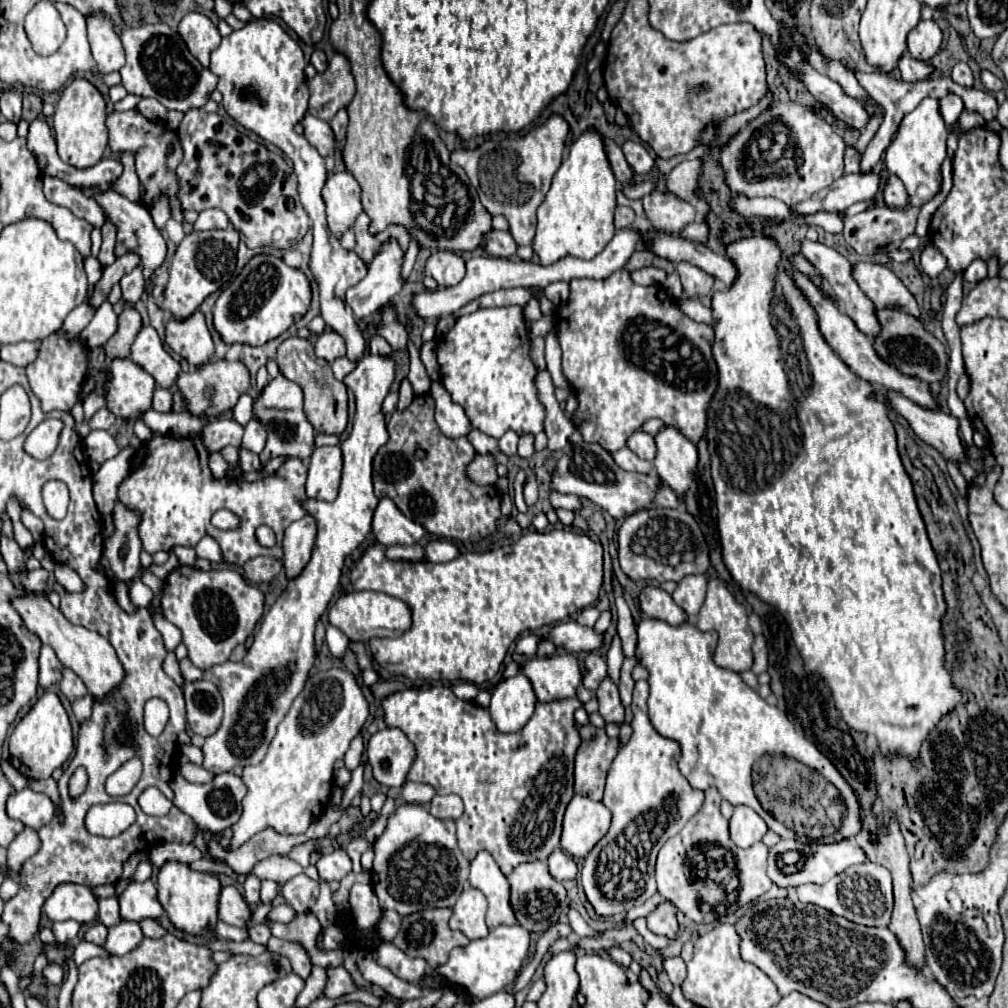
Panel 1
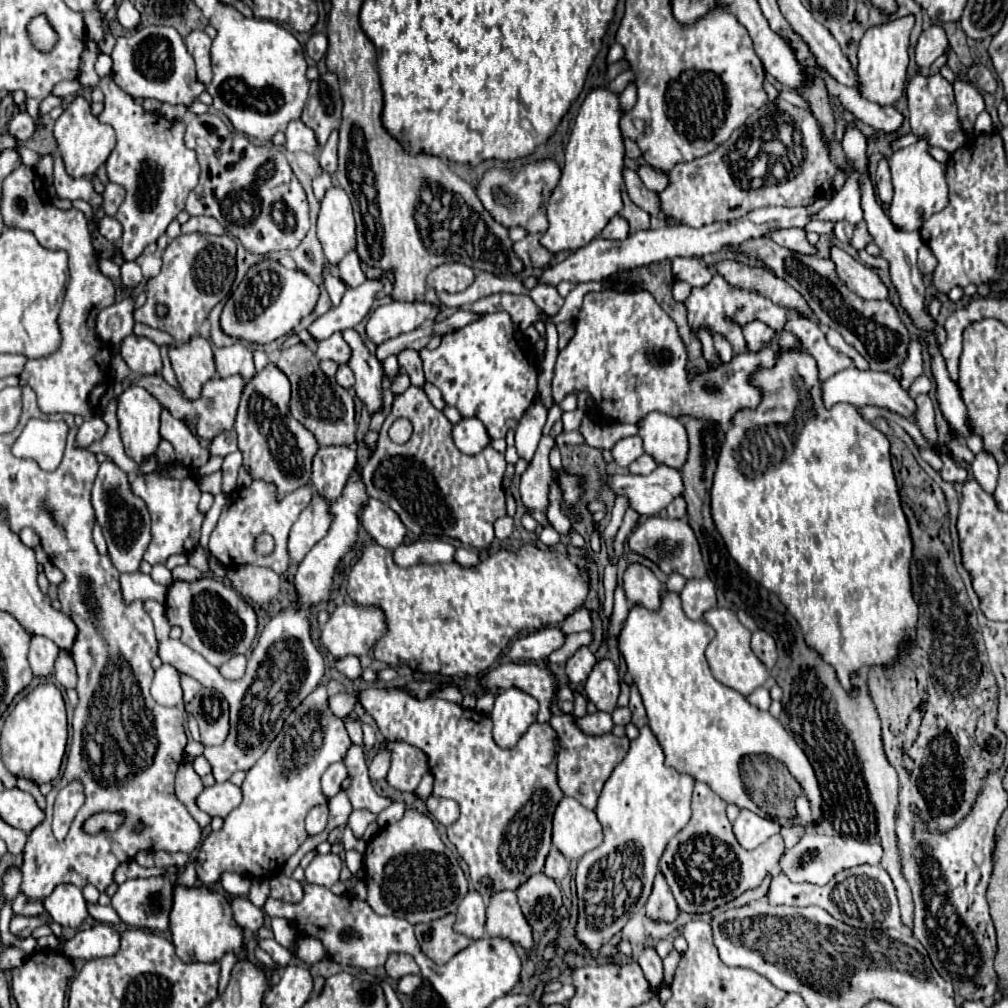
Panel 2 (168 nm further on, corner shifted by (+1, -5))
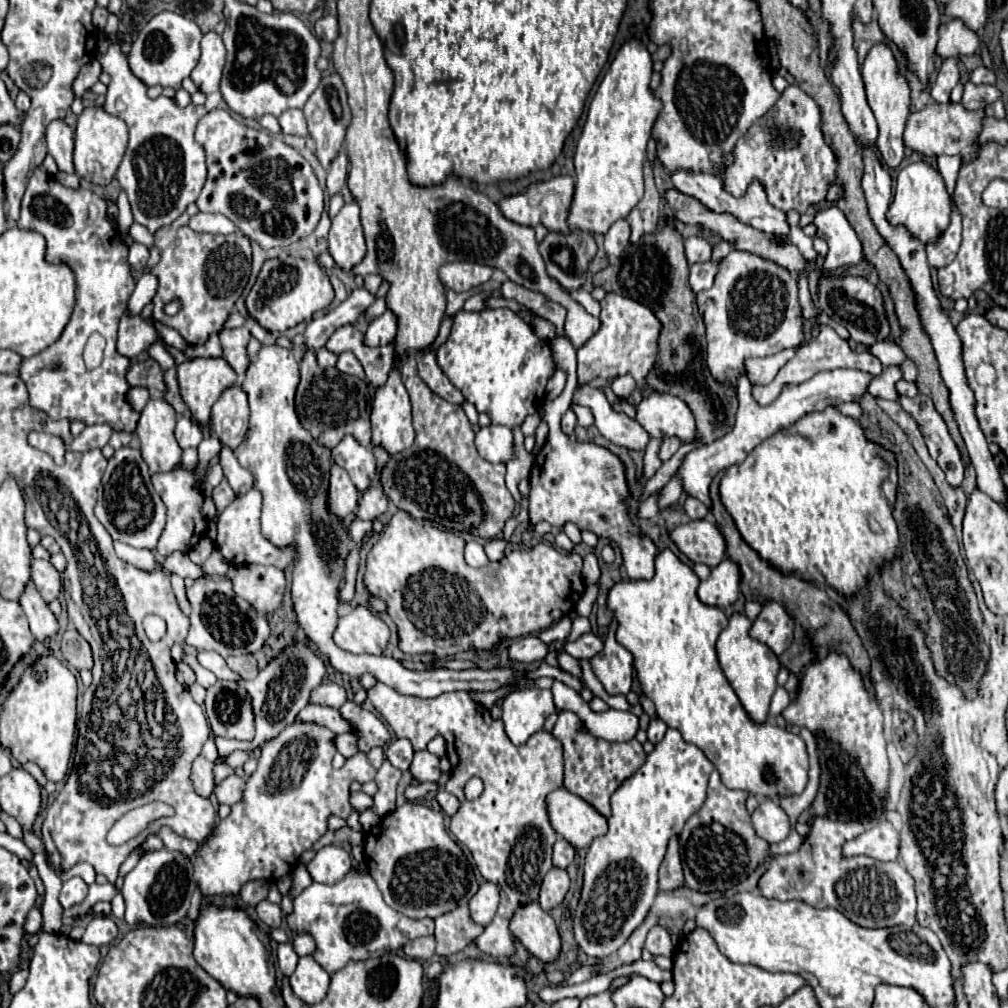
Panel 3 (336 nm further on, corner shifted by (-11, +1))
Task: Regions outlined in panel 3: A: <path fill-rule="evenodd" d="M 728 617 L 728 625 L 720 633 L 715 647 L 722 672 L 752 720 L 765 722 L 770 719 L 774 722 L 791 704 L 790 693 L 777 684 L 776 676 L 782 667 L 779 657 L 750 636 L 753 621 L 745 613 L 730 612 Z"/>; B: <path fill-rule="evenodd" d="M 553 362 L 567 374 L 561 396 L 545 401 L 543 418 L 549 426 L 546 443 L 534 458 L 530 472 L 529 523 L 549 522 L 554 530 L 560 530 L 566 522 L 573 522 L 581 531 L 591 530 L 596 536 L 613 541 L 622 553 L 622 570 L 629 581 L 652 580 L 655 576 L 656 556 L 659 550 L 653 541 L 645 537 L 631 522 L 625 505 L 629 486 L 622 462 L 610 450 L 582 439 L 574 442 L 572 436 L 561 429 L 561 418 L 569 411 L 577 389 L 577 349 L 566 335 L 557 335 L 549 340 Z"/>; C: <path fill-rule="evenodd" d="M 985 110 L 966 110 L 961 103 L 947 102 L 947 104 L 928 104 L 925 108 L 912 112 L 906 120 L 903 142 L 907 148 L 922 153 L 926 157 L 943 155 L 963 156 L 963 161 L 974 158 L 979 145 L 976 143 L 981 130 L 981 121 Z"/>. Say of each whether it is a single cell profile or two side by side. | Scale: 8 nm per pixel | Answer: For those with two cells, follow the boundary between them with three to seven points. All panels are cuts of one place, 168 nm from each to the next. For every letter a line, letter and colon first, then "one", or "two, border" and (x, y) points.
A: two, border (778, 685), (769, 699), (768, 718)
B: one
C: one

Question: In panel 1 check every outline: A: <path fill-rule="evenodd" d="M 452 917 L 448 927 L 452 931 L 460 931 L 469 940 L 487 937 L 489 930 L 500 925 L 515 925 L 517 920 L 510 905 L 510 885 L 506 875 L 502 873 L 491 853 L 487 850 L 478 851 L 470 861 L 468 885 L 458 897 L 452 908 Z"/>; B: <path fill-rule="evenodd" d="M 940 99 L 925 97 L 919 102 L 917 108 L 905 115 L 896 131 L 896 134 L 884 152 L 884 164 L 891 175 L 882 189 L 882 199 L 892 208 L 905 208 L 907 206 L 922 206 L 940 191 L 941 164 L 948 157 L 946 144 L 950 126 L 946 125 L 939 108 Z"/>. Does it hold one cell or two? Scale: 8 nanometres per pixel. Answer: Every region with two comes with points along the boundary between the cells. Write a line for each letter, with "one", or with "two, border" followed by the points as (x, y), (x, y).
A: two, border (468, 885), (477, 888), (486, 899), (485, 924), (488, 930)
B: two, border (891, 174), (894, 174), (904, 185), (910, 205)

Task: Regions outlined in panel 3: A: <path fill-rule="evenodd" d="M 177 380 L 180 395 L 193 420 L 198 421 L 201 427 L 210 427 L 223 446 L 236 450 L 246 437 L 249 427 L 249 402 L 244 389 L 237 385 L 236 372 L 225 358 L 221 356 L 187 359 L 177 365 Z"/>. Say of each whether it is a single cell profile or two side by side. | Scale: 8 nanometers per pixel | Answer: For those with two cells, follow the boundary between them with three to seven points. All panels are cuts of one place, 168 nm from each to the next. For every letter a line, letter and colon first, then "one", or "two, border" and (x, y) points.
A: two, border (236, 383), (228, 385), (214, 402), (210, 409), (210, 426)

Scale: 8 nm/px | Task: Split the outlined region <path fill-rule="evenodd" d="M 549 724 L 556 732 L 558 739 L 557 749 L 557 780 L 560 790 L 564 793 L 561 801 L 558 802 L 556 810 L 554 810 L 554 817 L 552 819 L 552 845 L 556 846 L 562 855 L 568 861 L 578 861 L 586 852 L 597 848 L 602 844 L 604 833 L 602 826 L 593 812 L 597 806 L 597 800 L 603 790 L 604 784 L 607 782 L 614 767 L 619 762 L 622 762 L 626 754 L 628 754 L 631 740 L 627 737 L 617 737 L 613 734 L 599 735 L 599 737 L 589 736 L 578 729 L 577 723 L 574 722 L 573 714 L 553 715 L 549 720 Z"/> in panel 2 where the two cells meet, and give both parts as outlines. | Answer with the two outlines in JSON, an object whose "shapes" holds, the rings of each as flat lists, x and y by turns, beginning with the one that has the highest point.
{"shapes":[[[573,714,553,715,549,724,556,732,557,749,557,780,564,796,575,798,587,810,595,810,597,800,614,767,622,762,628,754,631,740,613,734,589,736,578,729]],[[563,796,552,819,552,845,568,861,578,861,586,852,602,844,604,833,593,810,587,810,578,800]]]}

